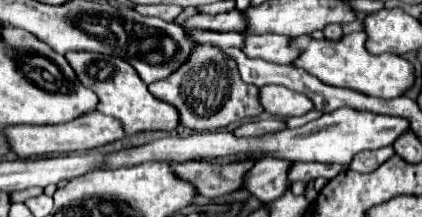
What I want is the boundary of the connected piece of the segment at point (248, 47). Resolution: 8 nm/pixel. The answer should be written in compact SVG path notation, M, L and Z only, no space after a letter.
M274 33L248 35L248 37L244 37L242 51L248 57L266 59L266 61L272 61L272 63L290 63L298 55L298 51L288 47L288 39L290 37L274 35Z

